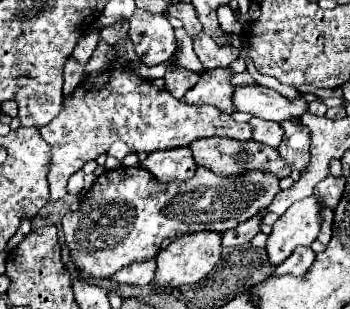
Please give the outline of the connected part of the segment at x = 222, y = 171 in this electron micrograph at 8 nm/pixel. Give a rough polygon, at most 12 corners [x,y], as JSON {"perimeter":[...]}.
{"perimeter":[[198,139],[190,145],[198,167],[216,175],[290,167],[274,147],[254,139]]}

